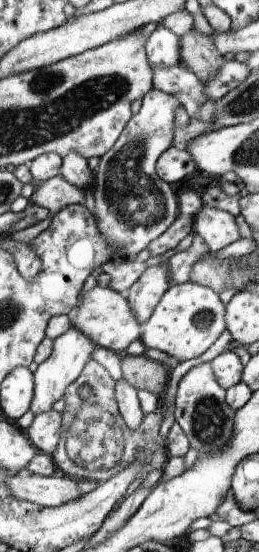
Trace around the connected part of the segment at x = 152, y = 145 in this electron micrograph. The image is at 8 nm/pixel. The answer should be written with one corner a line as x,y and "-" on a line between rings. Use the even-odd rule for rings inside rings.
160,90
146,94
141,104
139,112
130,120
116,145
101,157
101,163
93,175
94,217
98,220
99,231
113,245
113,258
110,262
114,263
122,263
124,260
134,262
141,251
148,249
170,226
174,226
180,213
178,187
158,177
157,164
159,157
168,149
179,147
175,146
175,111
183,105
177,97

